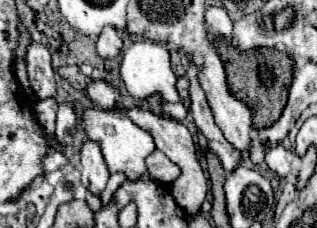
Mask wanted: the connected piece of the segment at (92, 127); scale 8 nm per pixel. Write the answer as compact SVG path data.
M90 107L84 113L82 125L84 125L88 137L100 145L104 161L112 173L122 171L122 173L126 173L126 177L130 181L138 181L140 177L146 177L150 181L160 183L146 171L146 165L144 165L146 155L152 153L152 135L148 131L144 131L142 127L138 127L134 121L130 121L122 111L100 111L96 107Z

